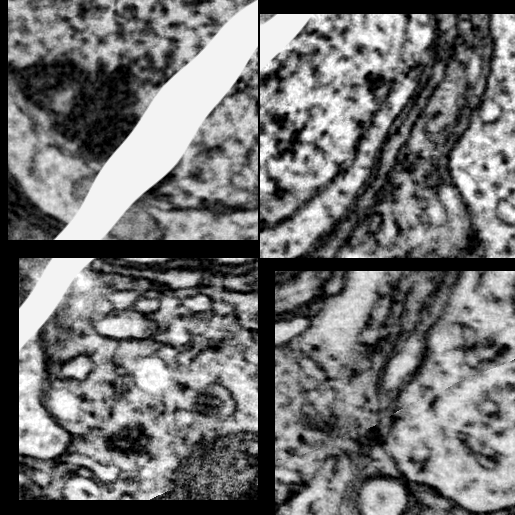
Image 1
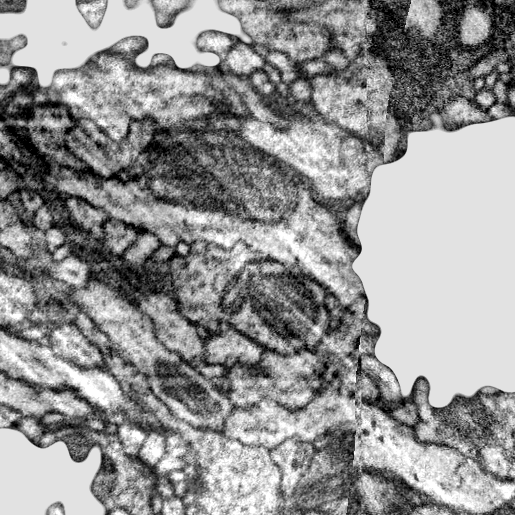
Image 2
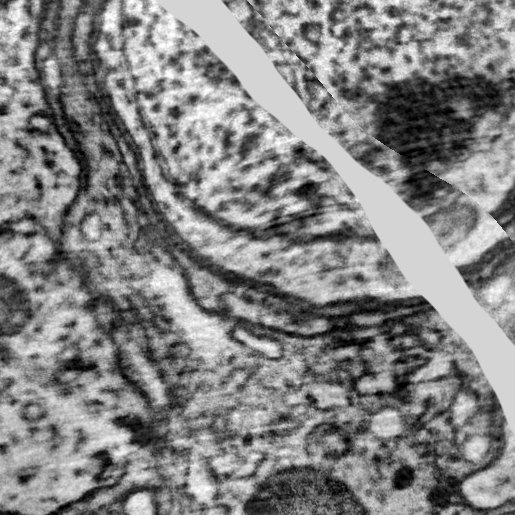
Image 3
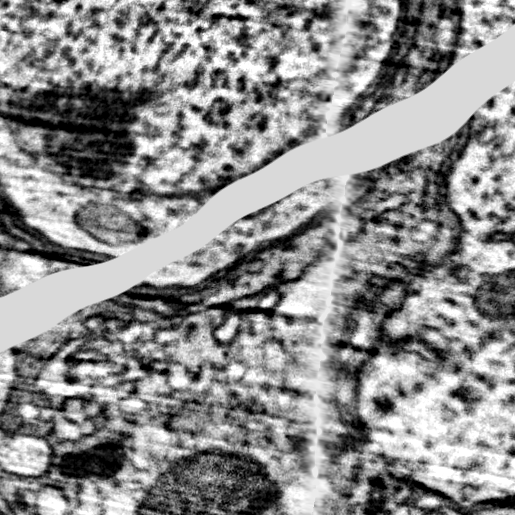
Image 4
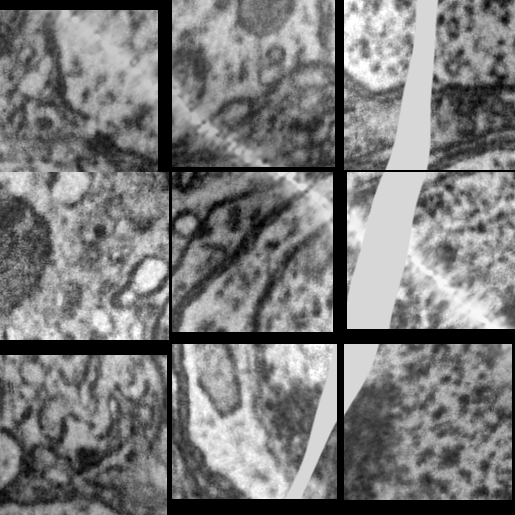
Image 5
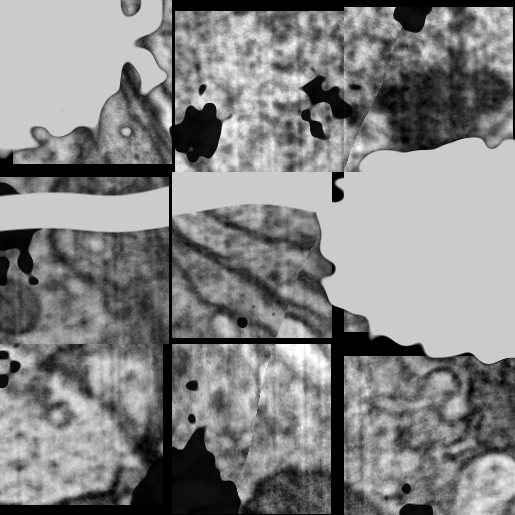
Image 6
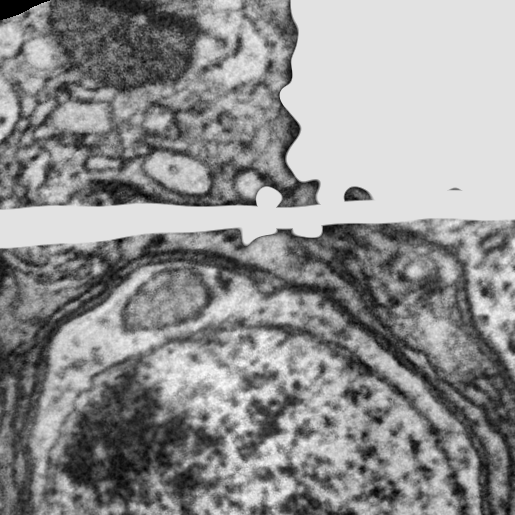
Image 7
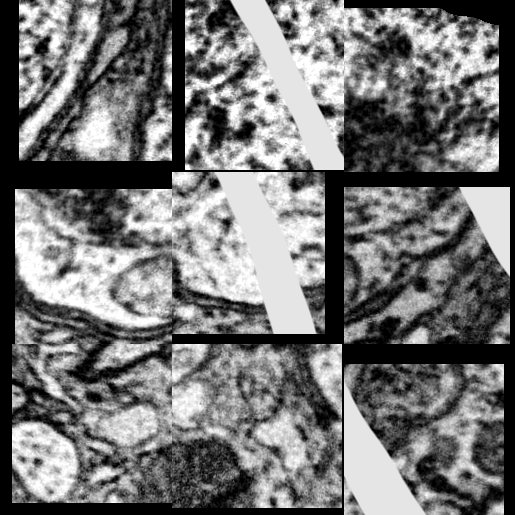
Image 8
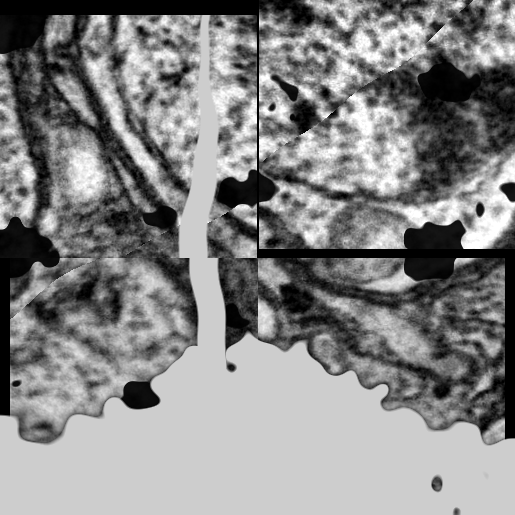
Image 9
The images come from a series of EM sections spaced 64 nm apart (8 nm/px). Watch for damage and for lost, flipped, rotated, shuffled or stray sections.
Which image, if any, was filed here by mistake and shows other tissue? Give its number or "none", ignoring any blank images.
2

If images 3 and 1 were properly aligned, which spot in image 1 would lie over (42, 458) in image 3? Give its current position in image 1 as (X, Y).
(475, 453)

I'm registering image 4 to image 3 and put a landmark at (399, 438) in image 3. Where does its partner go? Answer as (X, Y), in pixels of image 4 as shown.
(115, 414)

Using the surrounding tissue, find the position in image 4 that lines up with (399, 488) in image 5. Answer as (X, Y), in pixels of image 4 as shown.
(50, 71)

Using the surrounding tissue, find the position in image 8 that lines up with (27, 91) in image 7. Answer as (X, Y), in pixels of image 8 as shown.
(89, 466)

